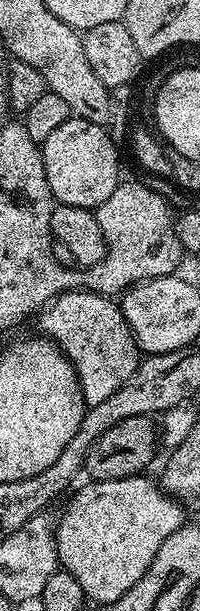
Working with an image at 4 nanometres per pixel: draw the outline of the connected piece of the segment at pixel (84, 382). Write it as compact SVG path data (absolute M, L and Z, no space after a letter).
M83 288L71 289L49 302L37 321L43 329L39 330L54 341L74 365L87 406L108 399L108 395L120 391L120 387L132 379L140 360L140 350L124 319L122 306L115 298Z

